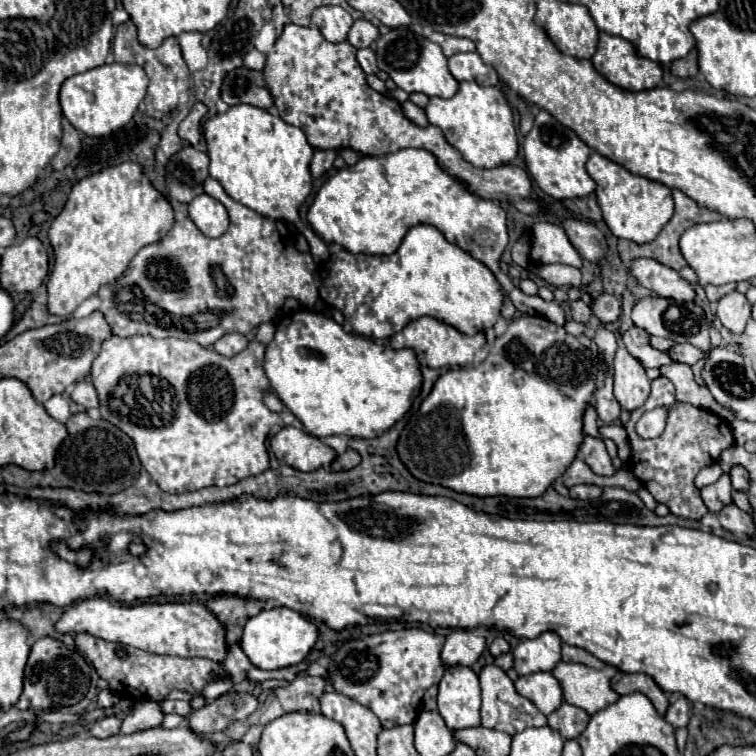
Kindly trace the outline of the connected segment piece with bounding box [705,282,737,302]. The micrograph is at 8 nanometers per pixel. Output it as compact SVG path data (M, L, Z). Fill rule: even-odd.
M731 282L731 284L725 284L725 286L705 286L707 300L709 300L709 302L717 302L717 300L719 300L719 298L723 298L725 294L733 292L735 288L737 288L737 284L735 284L735 282Z

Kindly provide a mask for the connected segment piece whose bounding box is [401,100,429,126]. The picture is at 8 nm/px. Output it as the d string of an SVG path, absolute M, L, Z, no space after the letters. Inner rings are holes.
M403 102L401 104L403 106L403 112L405 112L405 116L411 120L411 122L415 122L417 126L427 126L429 122L427 122L427 116L425 116L425 112L423 112L423 108L419 108L419 106L415 106L413 102Z

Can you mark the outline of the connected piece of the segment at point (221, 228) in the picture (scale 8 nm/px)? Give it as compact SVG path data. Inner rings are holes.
M199 194L197 198L193 198L193 202L189 204L189 218L205 236L211 238L221 236L229 226L225 206L207 194Z

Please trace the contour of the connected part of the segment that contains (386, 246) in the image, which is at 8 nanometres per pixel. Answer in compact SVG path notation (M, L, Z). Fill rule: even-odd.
M403 148L395 154L363 156L357 164L345 166L343 170L337 170L317 190L311 206L307 208L307 222L313 228L313 232L319 238L323 238L325 242L339 244L341 248L349 250L351 254L371 254L371 256L393 254L399 248L399 244L401 244L401 240L409 228L413 228L417 224L431 224L437 230L441 230L441 234L447 238L447 242L459 246L461 250L465 250L467 254L471 254L473 258L483 262L495 274L495 278L499 280L503 290L509 292L509 296L511 296L511 300L519 312L545 316L559 326L565 324L565 310L559 306L559 302L555 302L555 300L545 302L539 296L525 296L519 288L515 288L511 284L509 276L505 276L499 270L499 258L507 246L507 224L505 224L503 208L495 202L489 202L489 200L483 200L483 198L469 194L469 190L465 190L465 184L457 182L455 178L449 178L449 174L445 174L437 166L437 160L427 150Z

